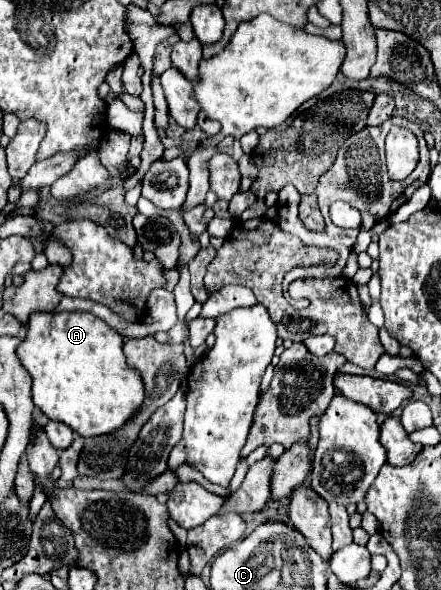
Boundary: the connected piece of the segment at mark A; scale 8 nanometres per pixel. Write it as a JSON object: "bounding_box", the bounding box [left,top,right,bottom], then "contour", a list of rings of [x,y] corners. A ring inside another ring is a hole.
{"bounding_box":[17,311,143,451],"contour":[[[61,311],[61,313],[31,313],[27,321],[27,335],[17,347],[17,357],[21,365],[33,379],[33,403],[49,419],[45,433],[51,445],[59,451],[73,443],[73,431],[81,437],[97,437],[121,427],[143,403],[143,381],[135,369],[131,369],[123,355],[123,337],[113,331],[103,319],[85,311]]]}

